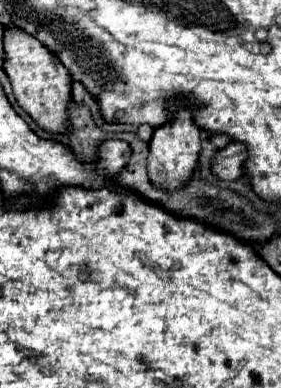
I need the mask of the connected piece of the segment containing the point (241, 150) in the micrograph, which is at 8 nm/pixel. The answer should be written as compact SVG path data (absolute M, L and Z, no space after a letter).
M229 143L219 149L211 159L211 171L223 181L235 181L243 173L243 163L247 159L247 147L241 143Z

